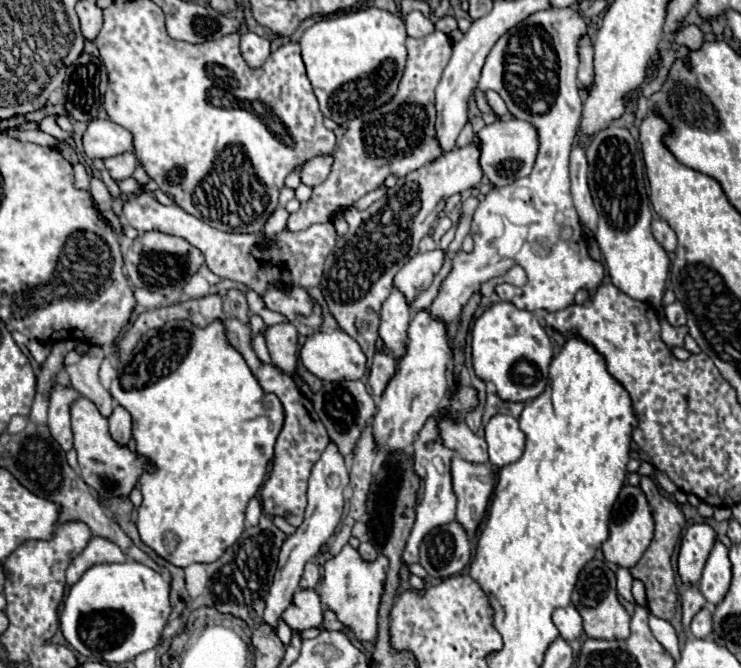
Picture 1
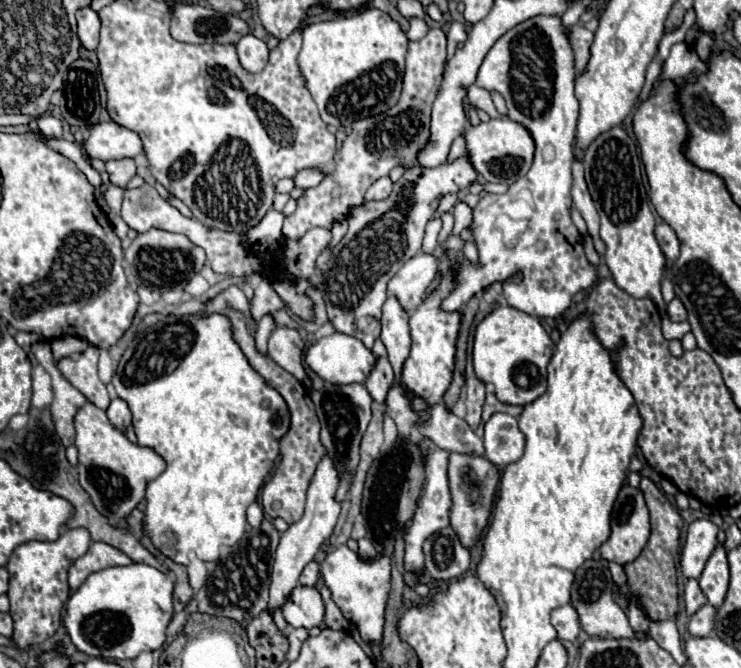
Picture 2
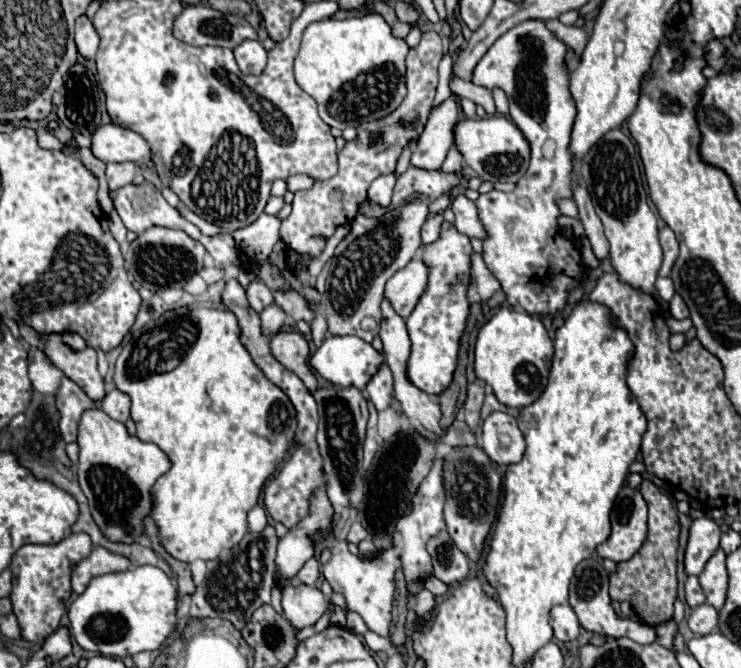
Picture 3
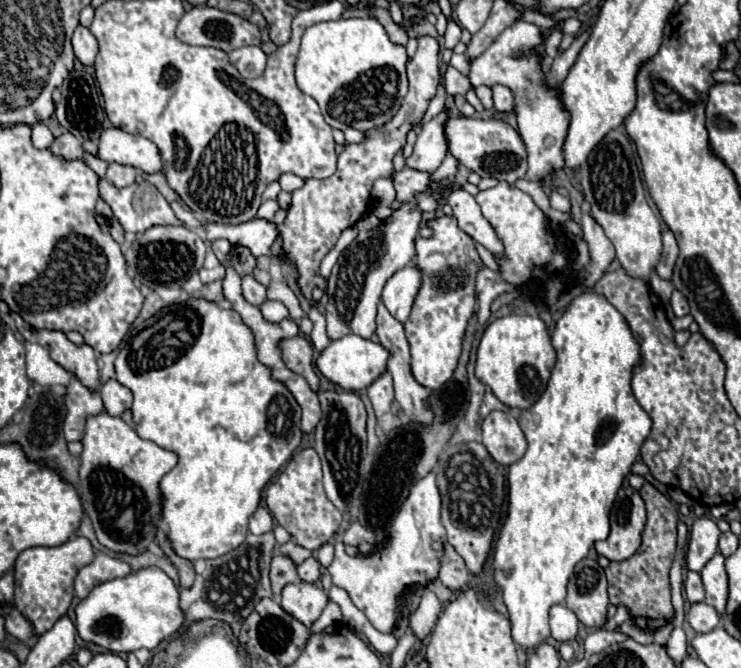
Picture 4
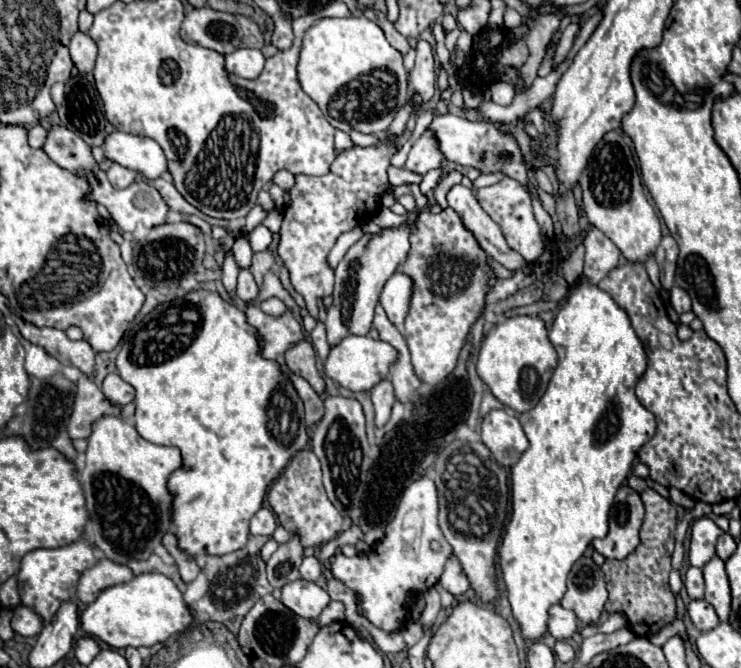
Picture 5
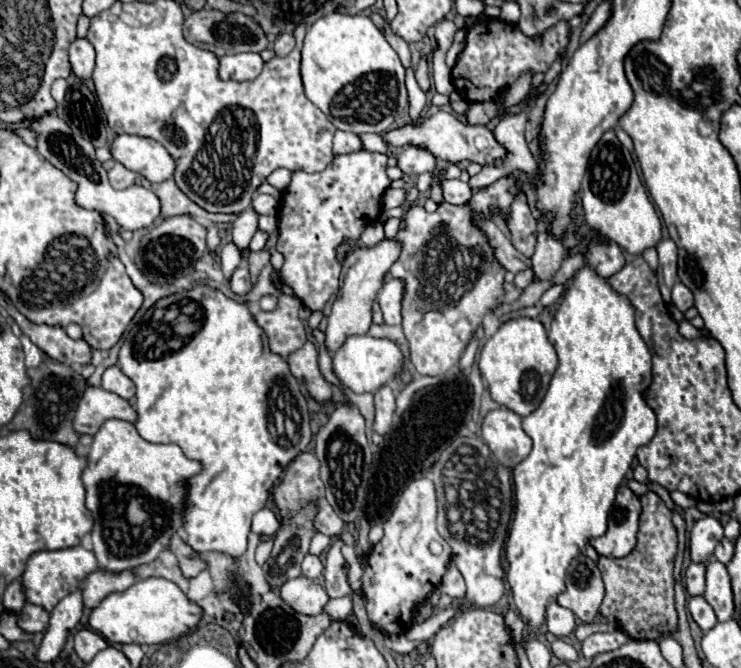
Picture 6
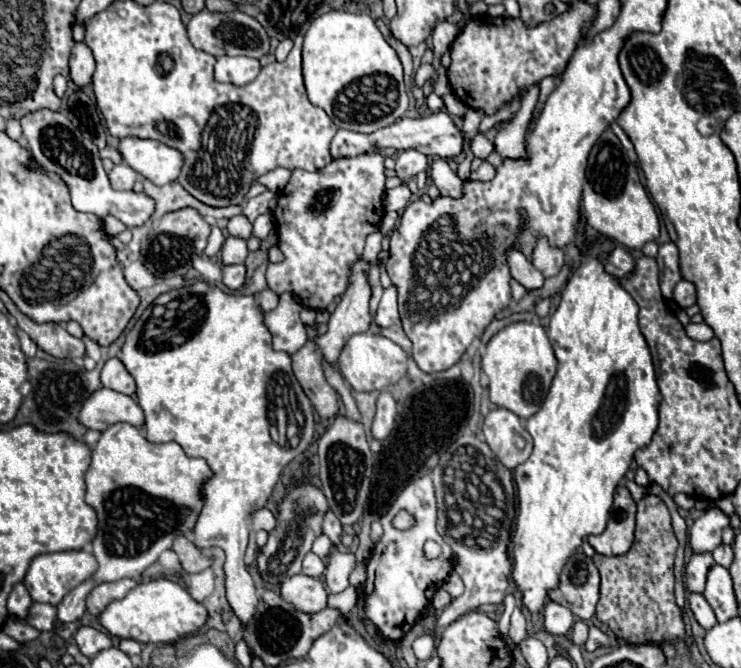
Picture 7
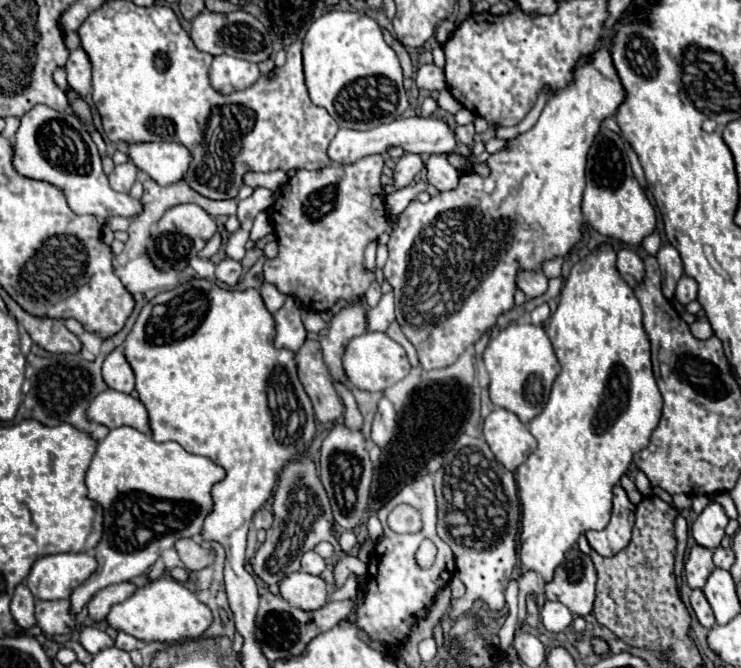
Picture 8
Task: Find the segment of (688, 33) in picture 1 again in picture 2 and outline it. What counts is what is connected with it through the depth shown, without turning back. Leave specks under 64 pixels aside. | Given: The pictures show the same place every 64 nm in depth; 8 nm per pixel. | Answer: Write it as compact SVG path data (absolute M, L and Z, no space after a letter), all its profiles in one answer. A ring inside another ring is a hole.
M706 32L698 34L698 36L694 38L692 48L694 48L694 50L696 50L696 54L700 56L700 60L704 60L704 62L706 62L706 58L708 58L708 54L710 54L710 50L712 50L712 38L710 38Z

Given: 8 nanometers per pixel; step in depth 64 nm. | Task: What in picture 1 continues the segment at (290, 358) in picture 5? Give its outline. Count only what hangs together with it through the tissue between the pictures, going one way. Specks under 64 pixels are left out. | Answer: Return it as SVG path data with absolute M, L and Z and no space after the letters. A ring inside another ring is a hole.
M290 322L268 326L264 332L266 346L274 364L286 374L296 374L296 352L298 352L298 332Z

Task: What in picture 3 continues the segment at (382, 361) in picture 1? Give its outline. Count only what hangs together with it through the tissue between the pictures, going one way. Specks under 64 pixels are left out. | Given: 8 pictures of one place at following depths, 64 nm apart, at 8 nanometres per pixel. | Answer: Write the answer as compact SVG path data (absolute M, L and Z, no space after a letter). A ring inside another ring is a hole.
M382 364L378 368L378 372L370 378L370 382L366 384L366 392L368 392L368 398L374 402L378 412L390 406L394 388L392 388L392 372L390 372L388 364Z

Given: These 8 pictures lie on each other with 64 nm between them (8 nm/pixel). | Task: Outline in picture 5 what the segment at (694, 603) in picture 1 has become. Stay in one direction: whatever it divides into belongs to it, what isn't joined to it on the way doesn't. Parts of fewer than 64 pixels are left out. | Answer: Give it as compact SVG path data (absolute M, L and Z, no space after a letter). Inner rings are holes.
M688 568L686 578L684 578L686 592L692 600L700 600L704 596L704 580L702 580L702 570L700 568Z

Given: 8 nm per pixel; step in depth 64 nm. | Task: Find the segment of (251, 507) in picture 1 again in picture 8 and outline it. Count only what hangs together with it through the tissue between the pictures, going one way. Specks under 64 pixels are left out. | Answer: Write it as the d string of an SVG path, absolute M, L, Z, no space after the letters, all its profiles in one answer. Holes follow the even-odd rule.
M260 508L256 514L254 514L254 528L256 530L260 530L260 528L264 528L264 530L268 530L270 526L272 526L272 522L274 522L274 518L272 518L272 512L268 512L266 508Z

